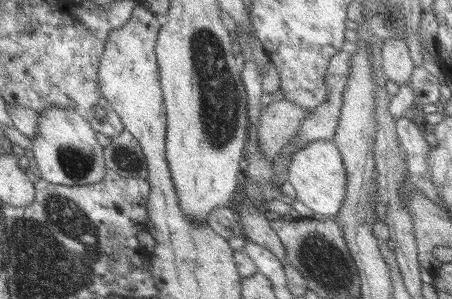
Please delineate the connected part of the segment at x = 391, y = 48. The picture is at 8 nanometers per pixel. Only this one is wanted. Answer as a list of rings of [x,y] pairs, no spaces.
[[[389,38],[383,41],[381,47],[383,72],[390,82],[404,85],[411,78],[413,72],[413,60],[409,53],[409,47],[403,38]]]

